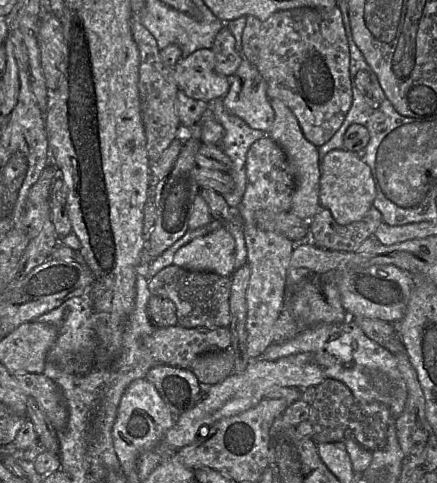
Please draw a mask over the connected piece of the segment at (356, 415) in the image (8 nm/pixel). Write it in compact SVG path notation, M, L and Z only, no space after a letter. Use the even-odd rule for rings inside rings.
M356 401L349 414L349 434L370 451L382 449L393 419L389 408L383 403Z

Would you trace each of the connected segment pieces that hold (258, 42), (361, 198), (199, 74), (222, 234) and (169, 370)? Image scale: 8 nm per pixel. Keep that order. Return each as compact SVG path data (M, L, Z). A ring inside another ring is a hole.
M339 6L330 10L317 10L309 7L298 7L290 10L275 12L269 18L261 20L255 16L247 16L242 33L242 55L252 63L267 83L267 96L269 99L279 99L292 111L296 117L304 137L317 148L327 143L342 125L351 108L353 95L350 79L350 49L345 32L343 17Z
M332 150L320 162L319 200L328 209L339 225L348 225L361 220L373 206L376 187L370 167L355 152Z
M208 48L181 58L174 67L174 79L188 97L207 103L223 98L230 88L230 78L215 70L215 56Z
M220 224L211 233L198 237L179 248L173 265L190 272L211 272L230 277L235 271L235 241Z
M157 364L148 371L146 379L156 387L175 419L199 400L200 384L190 369Z

